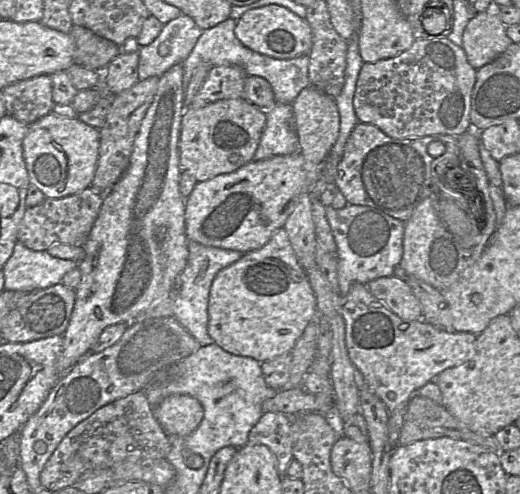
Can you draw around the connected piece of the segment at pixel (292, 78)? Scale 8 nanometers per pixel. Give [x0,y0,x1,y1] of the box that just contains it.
[183,18,309,105]

